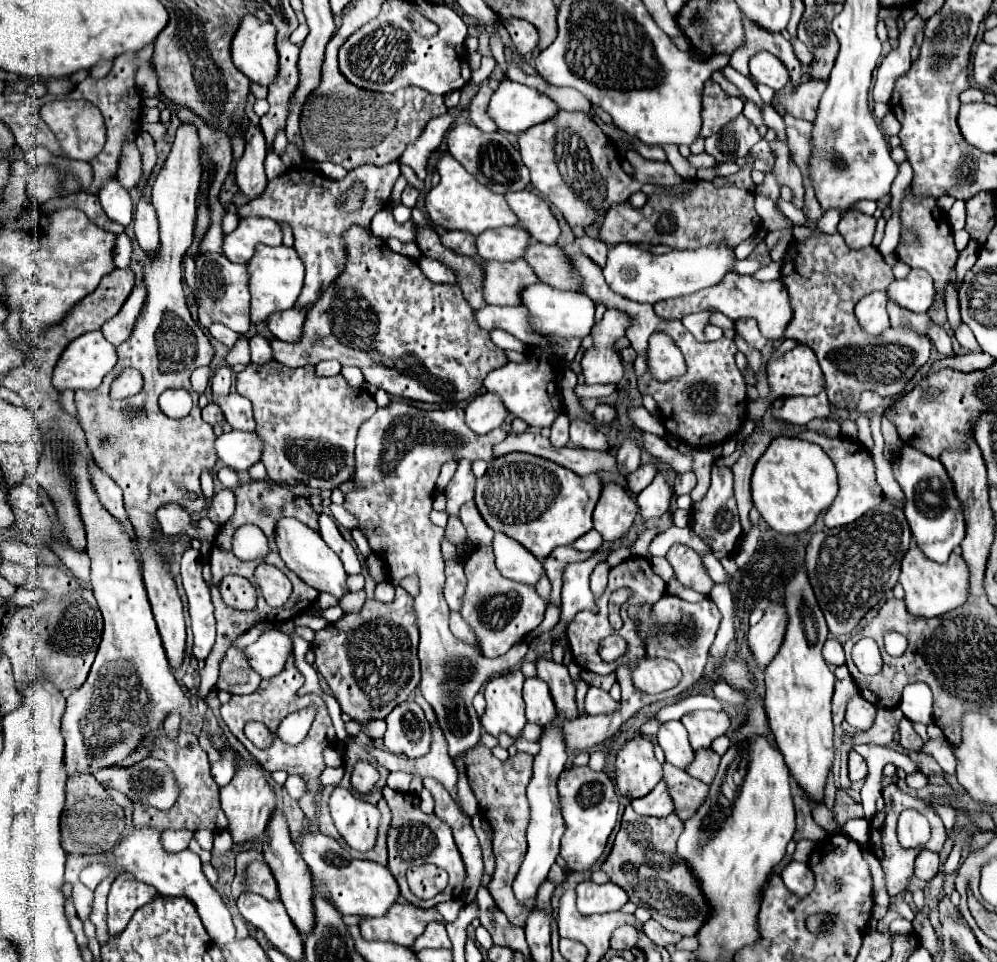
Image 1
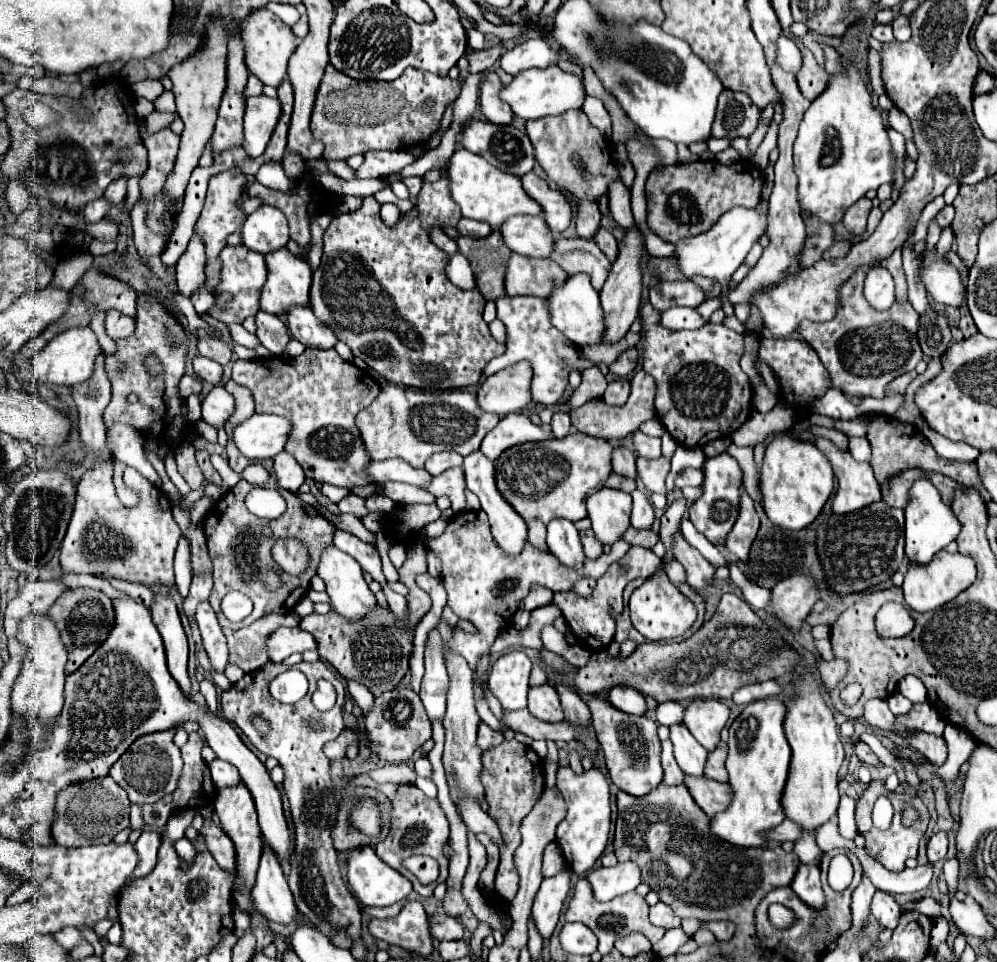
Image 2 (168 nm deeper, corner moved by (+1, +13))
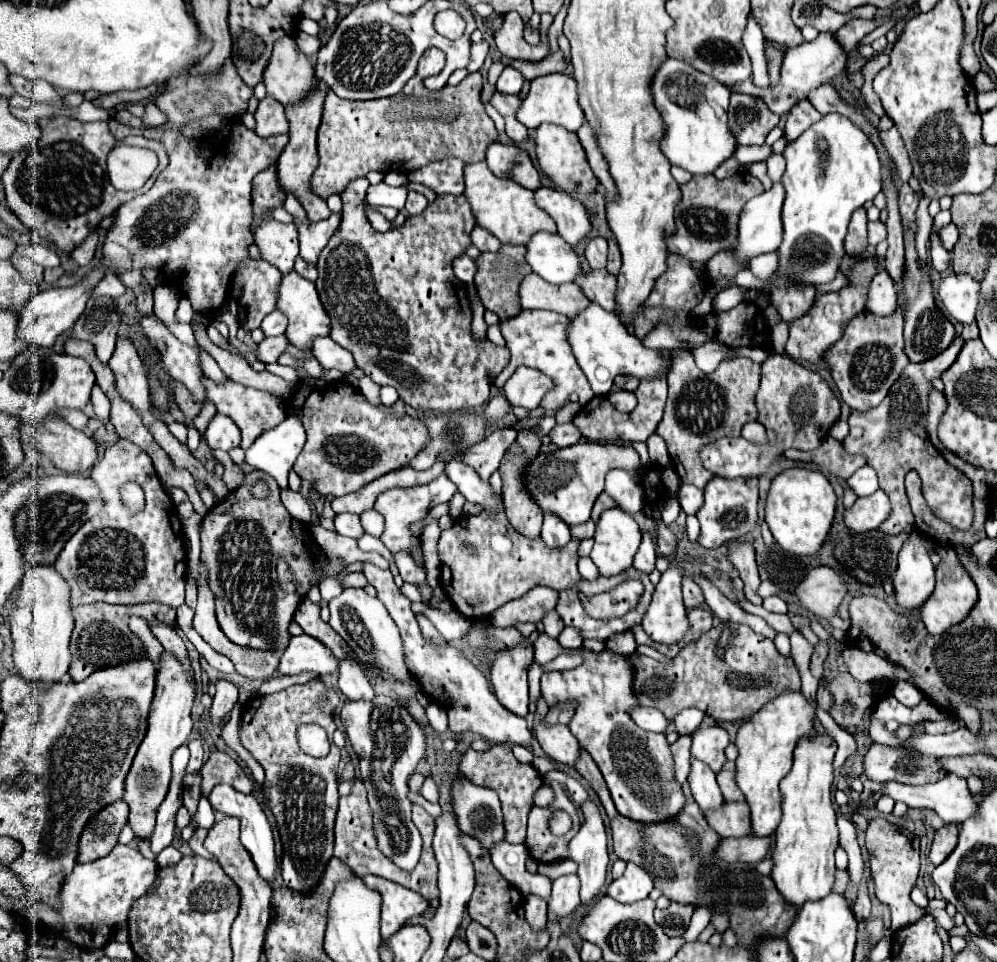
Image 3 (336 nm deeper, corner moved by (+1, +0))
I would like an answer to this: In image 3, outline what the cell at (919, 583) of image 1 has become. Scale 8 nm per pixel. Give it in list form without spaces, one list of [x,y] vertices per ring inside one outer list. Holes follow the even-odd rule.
[[[941,546],[937,552],[941,557],[941,561],[940,565],[936,567],[936,589],[920,607],[922,621],[924,621],[926,629],[928,629],[928,633],[932,633],[932,635],[944,633],[948,627],[960,623],[968,615],[968,611],[974,607],[974,603],[978,599],[976,585],[974,585],[972,577],[968,575],[968,571],[956,559],[954,549]]]

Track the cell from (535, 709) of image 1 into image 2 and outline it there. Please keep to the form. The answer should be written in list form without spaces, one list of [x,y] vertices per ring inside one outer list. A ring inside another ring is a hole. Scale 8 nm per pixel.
[[[548,684],[538,686],[538,688],[530,688],[528,710],[532,716],[536,716],[544,722],[562,722],[564,720],[558,692]]]

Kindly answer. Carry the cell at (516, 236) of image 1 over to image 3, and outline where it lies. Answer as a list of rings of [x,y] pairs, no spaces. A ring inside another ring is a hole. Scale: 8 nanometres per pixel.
[[[536,233],[526,243],[526,263],[548,283],[568,283],[580,273],[580,259],[574,249],[554,233]]]

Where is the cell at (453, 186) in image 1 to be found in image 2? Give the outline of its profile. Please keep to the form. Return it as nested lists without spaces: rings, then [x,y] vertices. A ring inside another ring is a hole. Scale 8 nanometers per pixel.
[[[458,148],[454,156],[450,158],[448,168],[450,178],[450,192],[454,202],[462,208],[464,218],[488,222],[492,230],[498,230],[510,216],[516,214],[540,214],[542,208],[538,202],[534,202],[526,190],[522,188],[522,182],[514,174],[506,174],[492,164],[488,164],[482,156],[468,152],[466,148]]]

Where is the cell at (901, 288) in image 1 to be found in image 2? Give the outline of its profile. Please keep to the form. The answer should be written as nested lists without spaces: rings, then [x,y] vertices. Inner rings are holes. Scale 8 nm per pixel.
[[[934,260],[920,268],[920,280],[924,282],[928,294],[938,304],[960,308],[966,298],[966,288],[962,284],[960,272],[948,260]]]

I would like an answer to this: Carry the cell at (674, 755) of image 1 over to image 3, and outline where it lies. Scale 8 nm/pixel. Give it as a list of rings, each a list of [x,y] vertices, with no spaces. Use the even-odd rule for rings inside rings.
[[[692,757],[690,763],[692,763],[692,769],[688,775],[688,785],[692,789],[696,803],[700,805],[702,811],[718,809],[724,803],[724,797],[718,789],[716,773],[710,771],[710,767],[706,767],[706,763],[698,761],[696,757]]]

